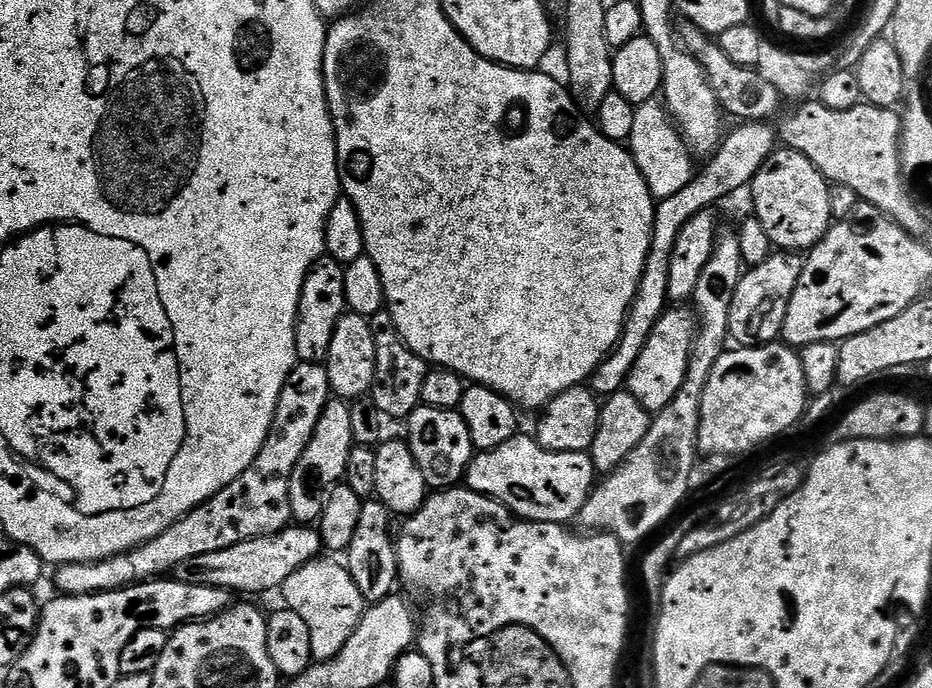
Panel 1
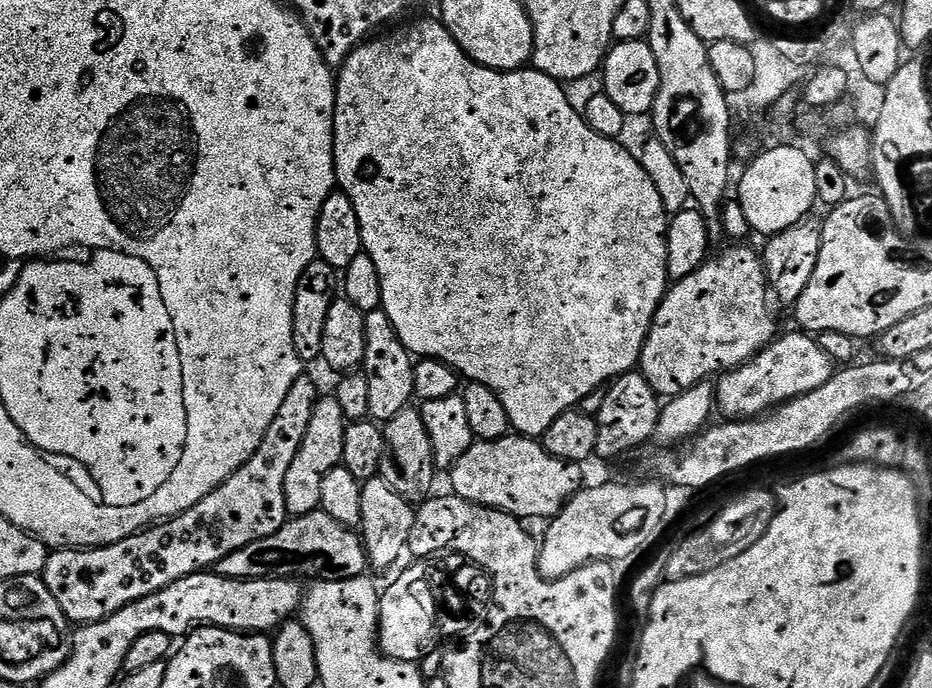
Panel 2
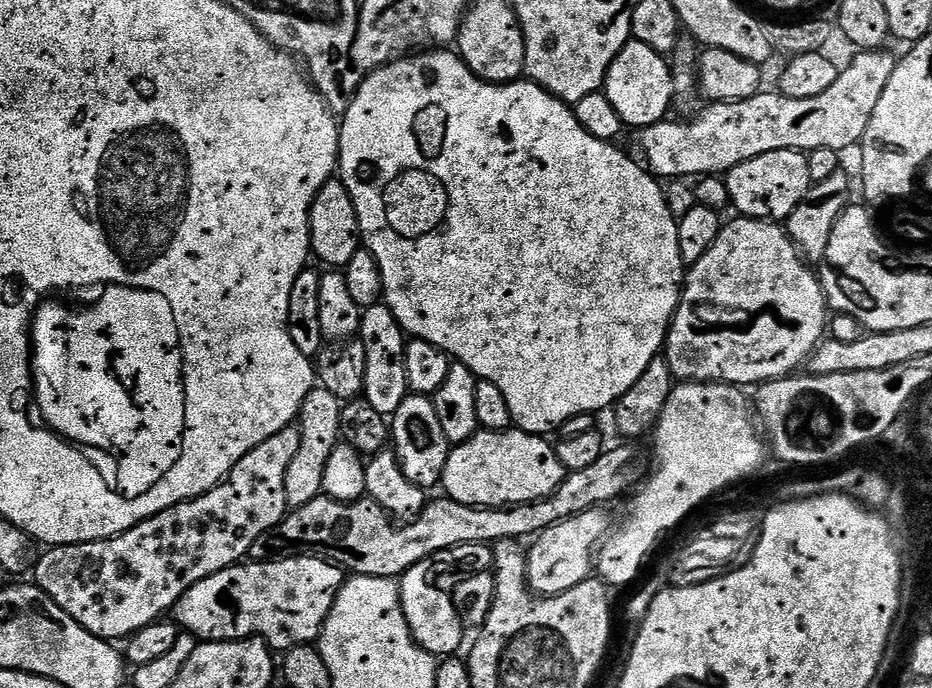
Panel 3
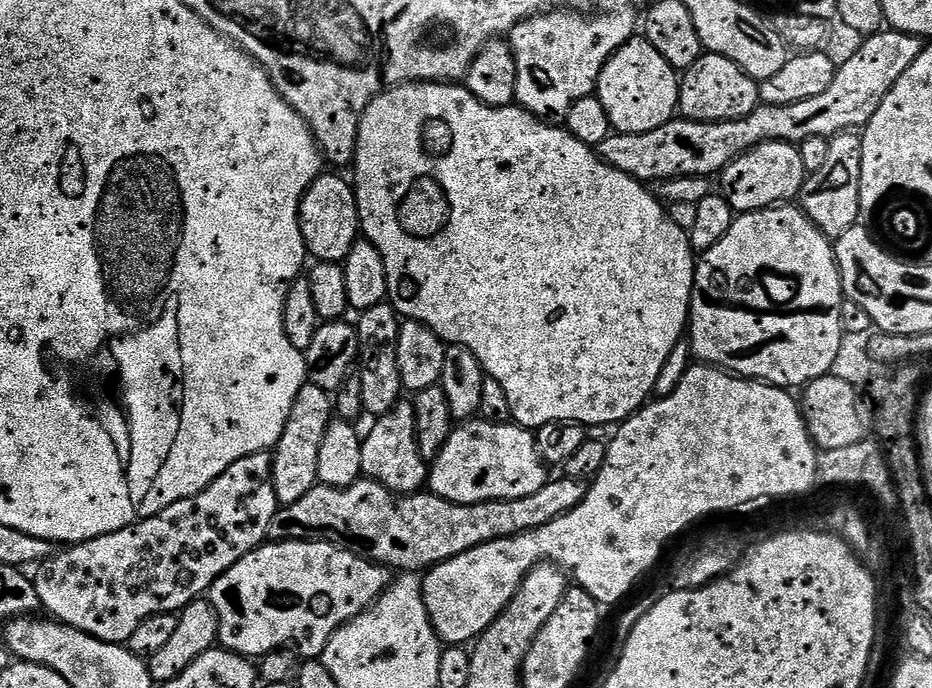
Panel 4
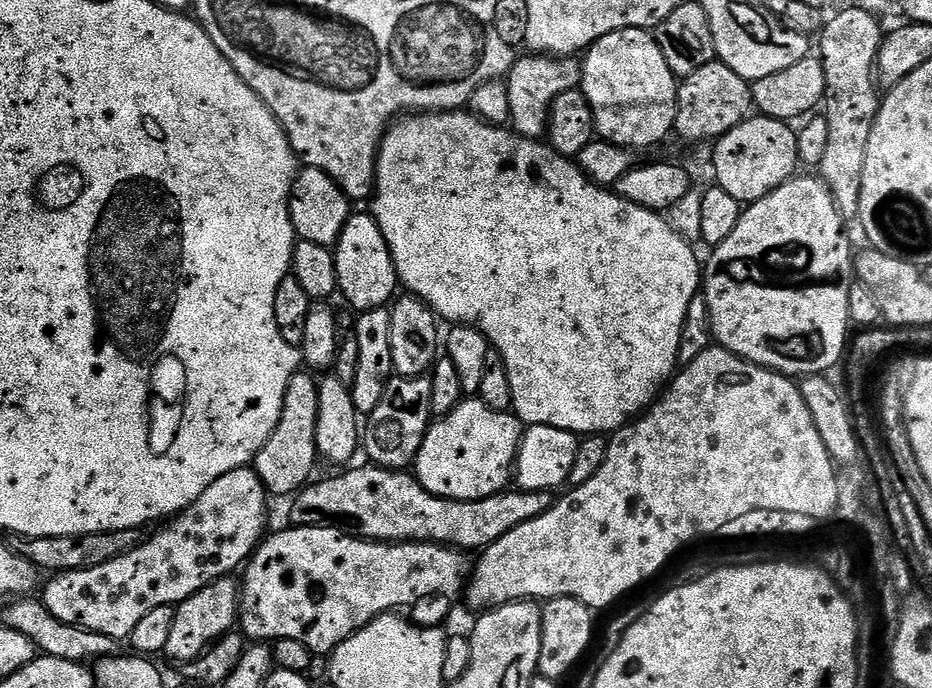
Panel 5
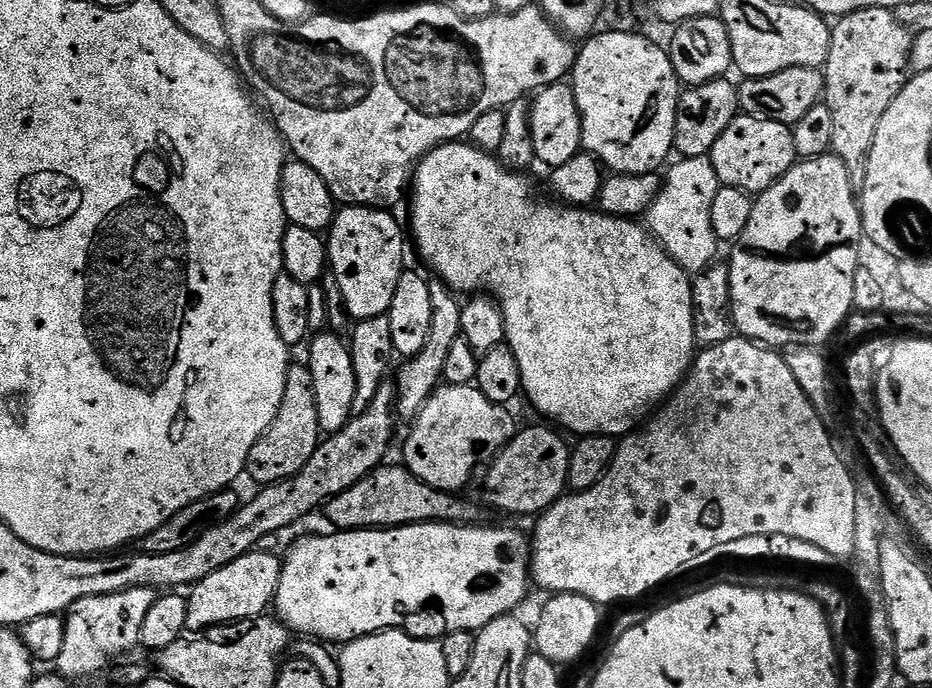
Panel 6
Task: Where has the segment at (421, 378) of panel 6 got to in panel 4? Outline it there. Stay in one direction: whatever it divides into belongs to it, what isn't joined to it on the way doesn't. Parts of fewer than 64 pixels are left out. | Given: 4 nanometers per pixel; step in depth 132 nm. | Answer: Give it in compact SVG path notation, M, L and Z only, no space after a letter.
M412 402L396 404L390 411L371 421L372 429L363 433L362 473L367 479L386 486L386 490L398 496L413 495L427 485L429 461L422 458L416 437L416 406Z

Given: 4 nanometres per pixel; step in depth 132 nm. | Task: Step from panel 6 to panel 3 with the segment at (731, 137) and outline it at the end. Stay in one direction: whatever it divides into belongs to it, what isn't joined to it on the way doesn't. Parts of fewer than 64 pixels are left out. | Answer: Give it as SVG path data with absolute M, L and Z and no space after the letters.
M774 150L742 162L726 173L728 199L741 217L750 220L787 221L788 215L809 195L814 181L810 178L808 158L803 152Z

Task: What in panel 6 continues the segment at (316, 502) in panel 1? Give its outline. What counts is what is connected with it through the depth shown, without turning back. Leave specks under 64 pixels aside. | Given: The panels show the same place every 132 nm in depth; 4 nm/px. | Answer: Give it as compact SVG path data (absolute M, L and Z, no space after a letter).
M289 363L286 390L282 390L282 406L278 406L278 414L274 414L274 422L270 422L262 438L258 438L258 442L254 442L250 450L246 469L247 479L257 480L257 485L267 486L298 474L302 466L310 462L321 439L318 402L314 402L314 378L307 363Z

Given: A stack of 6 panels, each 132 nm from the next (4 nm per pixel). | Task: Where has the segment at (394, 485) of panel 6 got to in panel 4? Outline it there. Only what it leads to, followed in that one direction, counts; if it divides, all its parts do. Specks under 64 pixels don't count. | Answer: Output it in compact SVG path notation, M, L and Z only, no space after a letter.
M561 475L560 480L556 478L549 479L548 483L542 486L542 490L538 490L538 494L530 494L526 498L514 498L513 500L487 500L481 504L455 504L441 496L433 496L427 491L421 490L410 496L393 495L386 490L386 486L382 486L378 482L367 478L361 478L348 488L326 488L317 486L310 490L310 494L306 494L303 498L298 498L298 502L293 504L285 504L277 507L274 518L270 518L270 526L268 527L267 539L275 542L277 540L325 540L327 544L337 544L339 548L350 550L356 556L365 556L368 560L373 560L375 564L384 565L385 569L400 568L401 573L414 572L419 573L421 570L433 568L436 564L446 562L450 558L454 558L458 554L462 554L466 550L470 550L474 546L482 546L491 540L501 540L507 536L517 536L523 532L533 532L538 530L538 526L546 526L550 522L554 522L554 518L558 518L562 514L566 514L570 510L574 510L574 506L578 506L586 498L588 493L588 484L582 480L575 480L569 476Z

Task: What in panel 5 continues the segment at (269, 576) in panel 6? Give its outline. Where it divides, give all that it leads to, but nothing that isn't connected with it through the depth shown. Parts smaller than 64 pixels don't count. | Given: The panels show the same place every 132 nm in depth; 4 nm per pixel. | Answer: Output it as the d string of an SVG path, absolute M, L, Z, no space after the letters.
M223 576L195 592L180 604L175 605L174 627L163 650L165 657L177 660L180 666L203 656L209 647L227 636L237 627L240 614L240 584L232 576Z

